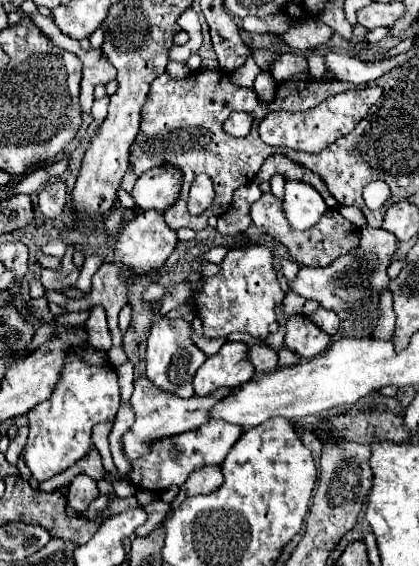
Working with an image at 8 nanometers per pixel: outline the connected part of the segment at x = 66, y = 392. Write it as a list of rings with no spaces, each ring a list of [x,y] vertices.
[[[70,353],[64,373],[52,393],[52,397],[28,413],[28,441],[22,449],[26,467],[40,483],[72,467],[92,447],[92,427],[100,421],[114,419],[118,413],[118,381],[112,365],[88,365]]]

